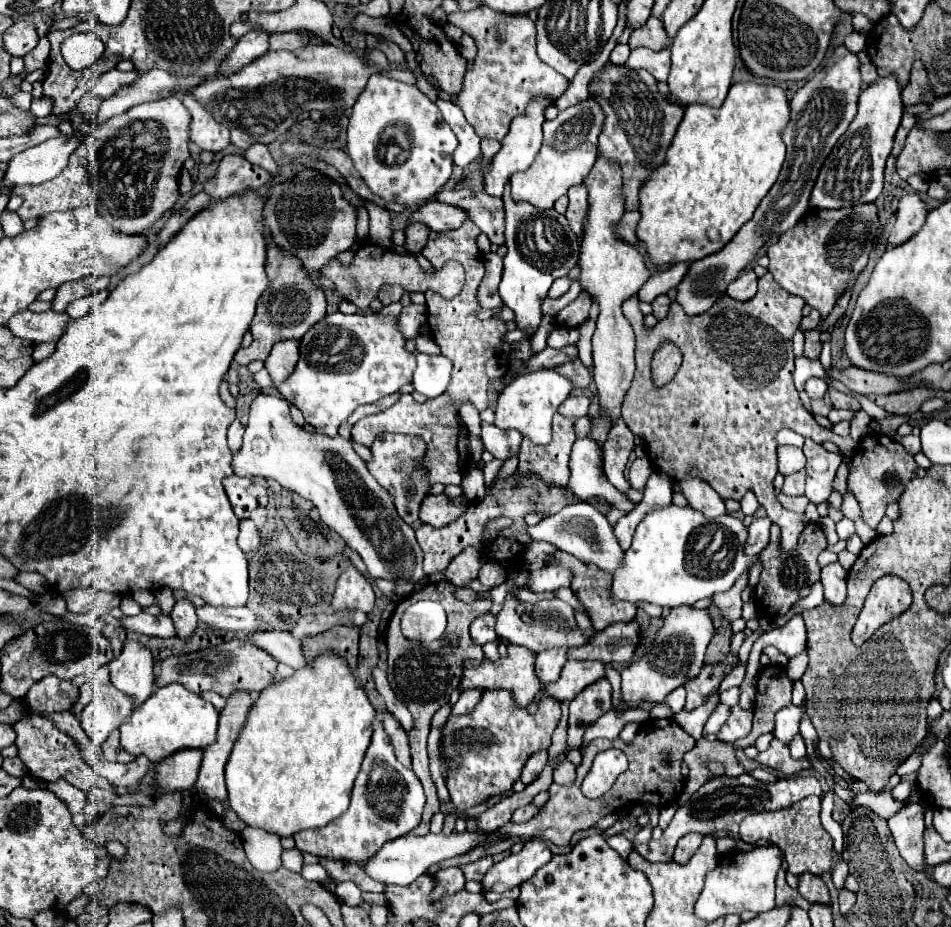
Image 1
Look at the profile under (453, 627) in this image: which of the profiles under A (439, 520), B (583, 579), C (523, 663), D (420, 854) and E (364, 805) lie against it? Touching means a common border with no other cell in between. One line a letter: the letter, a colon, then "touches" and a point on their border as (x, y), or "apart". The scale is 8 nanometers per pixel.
A: apart
B: apart
C: touches (466, 668)
D: touches (419, 835)
E: touches (424, 796)

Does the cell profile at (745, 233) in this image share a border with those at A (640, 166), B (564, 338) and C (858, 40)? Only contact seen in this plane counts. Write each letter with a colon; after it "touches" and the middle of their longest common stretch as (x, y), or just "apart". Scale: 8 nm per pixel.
A: apart
B: apart
C: touches (849, 49)

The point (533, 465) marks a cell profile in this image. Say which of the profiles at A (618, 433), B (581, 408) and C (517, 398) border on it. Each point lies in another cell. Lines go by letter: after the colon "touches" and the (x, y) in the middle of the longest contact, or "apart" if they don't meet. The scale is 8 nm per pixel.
A: apart
B: touches (566, 417)
C: touches (551, 434)

